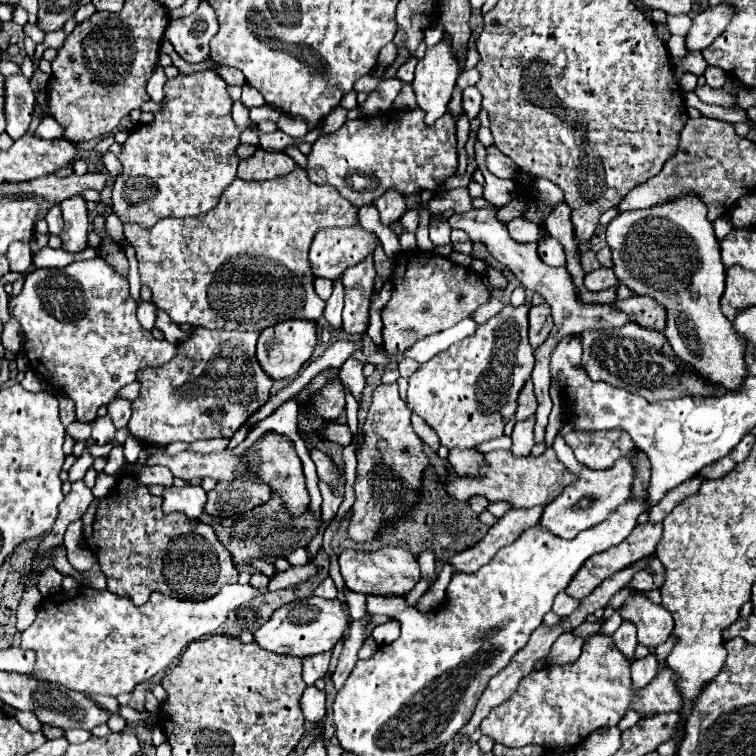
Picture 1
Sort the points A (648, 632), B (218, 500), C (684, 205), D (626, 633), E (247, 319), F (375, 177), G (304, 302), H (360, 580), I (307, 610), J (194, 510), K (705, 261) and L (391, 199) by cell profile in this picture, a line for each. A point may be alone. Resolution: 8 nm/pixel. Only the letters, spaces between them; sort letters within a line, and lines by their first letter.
A
B
C K
D
E G
F
H
I
J
L

